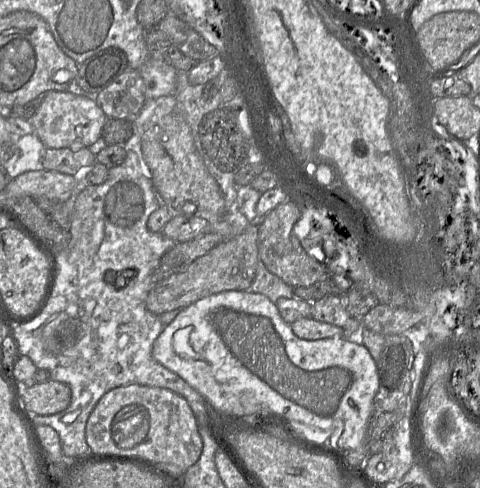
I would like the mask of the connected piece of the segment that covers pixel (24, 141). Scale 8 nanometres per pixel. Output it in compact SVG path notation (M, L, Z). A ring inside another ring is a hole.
M34 133L15 139L12 145L11 156L1 166L10 179L26 172L42 169L42 161L47 148Z

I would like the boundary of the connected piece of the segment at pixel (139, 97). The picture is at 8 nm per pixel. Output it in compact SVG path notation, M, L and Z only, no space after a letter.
M125 71L94 99L108 118L133 119L146 102L139 71Z

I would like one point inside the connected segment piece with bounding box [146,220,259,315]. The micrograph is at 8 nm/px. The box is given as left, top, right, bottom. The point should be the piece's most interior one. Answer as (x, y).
(231, 265)

